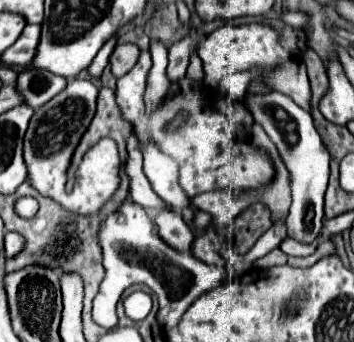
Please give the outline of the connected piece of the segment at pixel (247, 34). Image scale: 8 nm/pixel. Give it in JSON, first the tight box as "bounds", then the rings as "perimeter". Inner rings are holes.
{"bounds":[198,23,292,87],"perimeter":[[[224,23],[216,31],[212,31],[206,39],[198,43],[198,55],[202,59],[202,69],[204,69],[204,83],[208,87],[216,87],[224,77],[238,73],[238,71],[248,71],[254,67],[274,67],[278,63],[284,63],[292,55],[286,53],[284,47],[278,45],[278,35],[274,29],[258,23],[246,23],[246,25],[230,25]]]}

